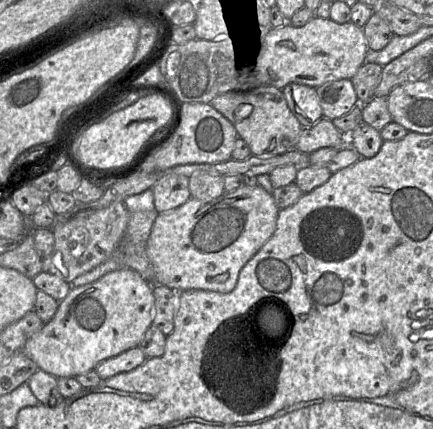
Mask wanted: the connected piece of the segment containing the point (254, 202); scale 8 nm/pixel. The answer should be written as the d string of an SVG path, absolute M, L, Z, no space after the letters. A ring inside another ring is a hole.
M242 185L211 200L190 198L183 205L157 215L146 242L146 255L153 268L153 284L161 284L177 292L206 290L231 292L242 267L260 250L276 229L279 214L274 198L259 185Z

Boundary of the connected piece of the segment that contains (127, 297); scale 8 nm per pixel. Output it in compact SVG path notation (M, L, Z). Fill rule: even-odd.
M122 267L118 270L111 271L98 280L79 287L71 287L67 296L59 302L57 312L54 317L46 324L43 325L42 329L30 337L22 347L22 352L35 362L38 369L43 370L56 378L71 378L78 375L84 374L91 370L95 370L98 364L102 361L115 357L131 348L138 347L142 341L146 331L152 325L154 318L154 295L153 285L144 279L137 271L129 268Z

